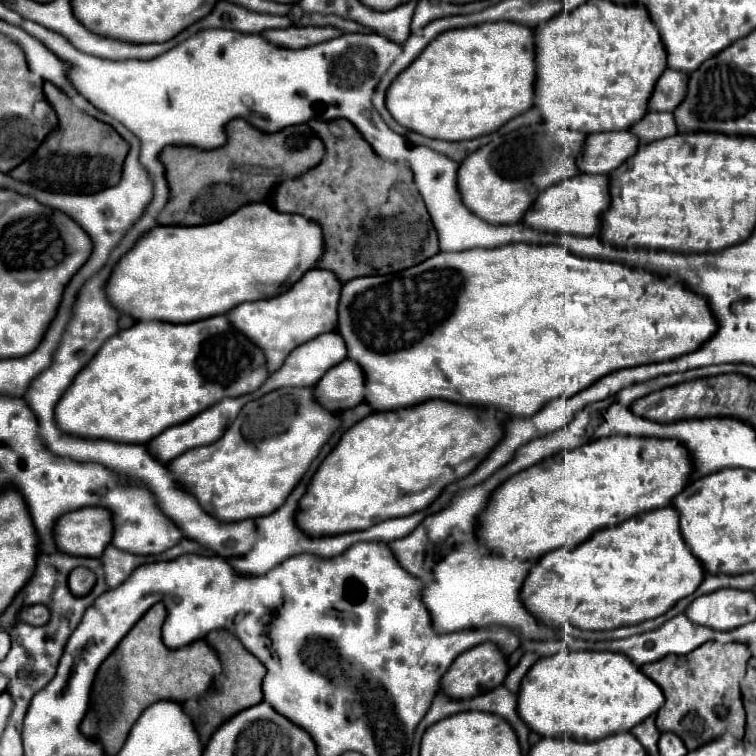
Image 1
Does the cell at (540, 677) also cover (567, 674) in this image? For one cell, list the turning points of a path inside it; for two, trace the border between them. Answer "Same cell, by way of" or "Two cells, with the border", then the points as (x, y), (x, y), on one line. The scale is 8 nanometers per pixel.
Same cell, by way of (553, 674)

